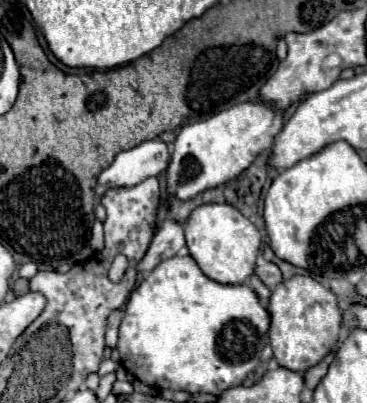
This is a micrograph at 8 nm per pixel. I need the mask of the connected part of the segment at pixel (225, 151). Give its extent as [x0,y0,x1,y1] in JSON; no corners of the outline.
[166,102,284,202]

